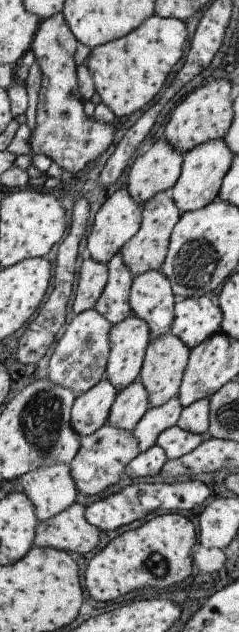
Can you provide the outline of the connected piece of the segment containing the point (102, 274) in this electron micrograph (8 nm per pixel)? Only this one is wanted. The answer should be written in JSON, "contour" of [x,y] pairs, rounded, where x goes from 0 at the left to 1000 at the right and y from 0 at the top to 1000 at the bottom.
{"contour":[[[385,408],[347,413],[335,422],[326,457],[318,457],[310,479],[301,479],[310,498],[381,491],[397,484],[444,454],[452,437],[448,418],[393,413]]]}

